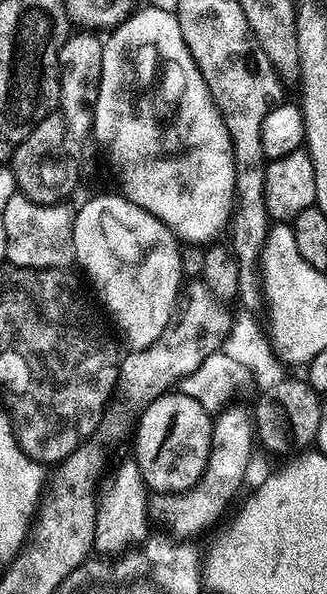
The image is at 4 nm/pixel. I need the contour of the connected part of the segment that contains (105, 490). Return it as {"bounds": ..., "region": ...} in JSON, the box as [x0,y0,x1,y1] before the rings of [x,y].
{"bounds":[94,458,149,554],"region":[[[133,458],[120,464],[112,476],[100,481],[97,492],[94,549],[101,554],[117,554],[129,545],[140,543],[148,537],[147,506],[149,510],[149,491],[140,474],[139,465]]]}

